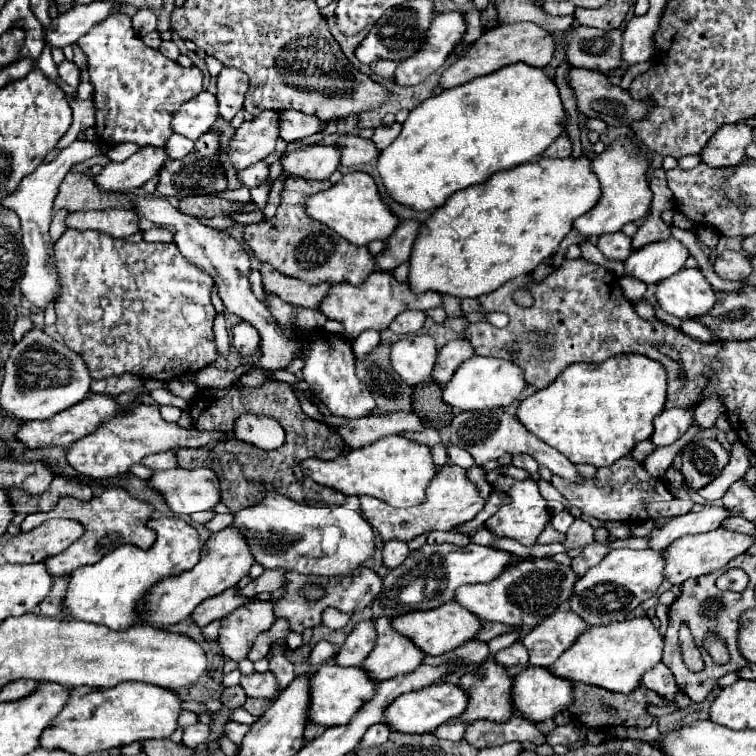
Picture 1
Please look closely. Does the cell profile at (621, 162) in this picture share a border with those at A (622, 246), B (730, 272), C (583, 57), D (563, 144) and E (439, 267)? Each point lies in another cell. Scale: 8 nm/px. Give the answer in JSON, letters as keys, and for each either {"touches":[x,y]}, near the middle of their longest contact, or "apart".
{"A":{"touches":[609,233]},"B":"apart","C":"apart","D":"apart","E":{"touches":[600,196]}}

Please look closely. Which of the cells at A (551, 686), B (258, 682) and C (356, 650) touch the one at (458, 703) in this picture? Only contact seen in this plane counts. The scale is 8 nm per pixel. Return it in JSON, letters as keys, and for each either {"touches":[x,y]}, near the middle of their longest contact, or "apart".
{"A":"apart","B":"apart","C":"apart"}

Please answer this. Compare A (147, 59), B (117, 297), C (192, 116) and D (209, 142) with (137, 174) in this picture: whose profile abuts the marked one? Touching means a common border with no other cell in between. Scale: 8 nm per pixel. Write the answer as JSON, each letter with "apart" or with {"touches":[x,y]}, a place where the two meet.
{"A":{"touches":[152,146]},"B":"apart","C":"apart","D":{"touches":[162,166]}}

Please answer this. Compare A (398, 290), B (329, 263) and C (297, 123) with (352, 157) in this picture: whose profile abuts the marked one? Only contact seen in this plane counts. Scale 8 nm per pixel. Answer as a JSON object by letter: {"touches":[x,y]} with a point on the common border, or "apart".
{"A":"apart","B":"apart","C":"apart"}

